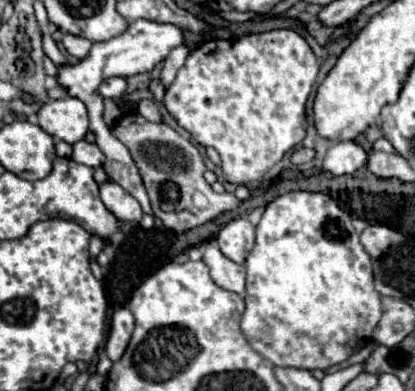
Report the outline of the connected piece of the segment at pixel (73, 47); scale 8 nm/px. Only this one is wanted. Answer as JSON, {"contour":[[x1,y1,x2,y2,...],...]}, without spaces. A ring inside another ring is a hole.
{"contour":[[64,33,62,45,64,45,64,49,66,49,70,55,74,55,74,57,78,57,78,59,86,57,88,51,90,51,90,41,88,41,88,39,76,37,76,35,70,35,70,33]]}

